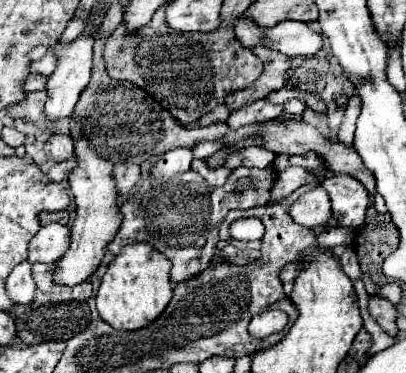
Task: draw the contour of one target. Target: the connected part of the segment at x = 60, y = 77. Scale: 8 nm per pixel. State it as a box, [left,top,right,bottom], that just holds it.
[45,34,93,120]

